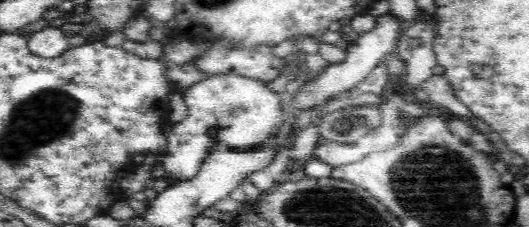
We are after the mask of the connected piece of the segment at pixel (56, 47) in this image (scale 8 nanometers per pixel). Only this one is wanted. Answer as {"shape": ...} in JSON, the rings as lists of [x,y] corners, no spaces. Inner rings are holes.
{"shape":[[[47,27],[39,32],[33,32],[27,37],[27,46],[31,54],[41,58],[56,58],[72,49],[69,38],[62,33],[61,28]]]}

